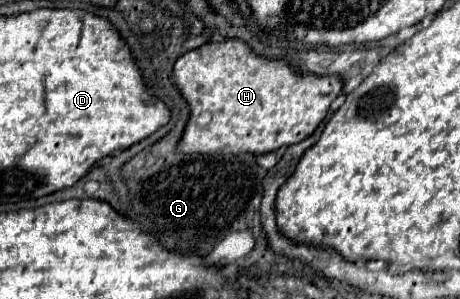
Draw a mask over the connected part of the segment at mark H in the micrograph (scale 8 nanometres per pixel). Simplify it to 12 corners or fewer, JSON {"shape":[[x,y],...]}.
{"shape":[[238,38],[174,64],[188,154],[314,134],[344,88]]}

